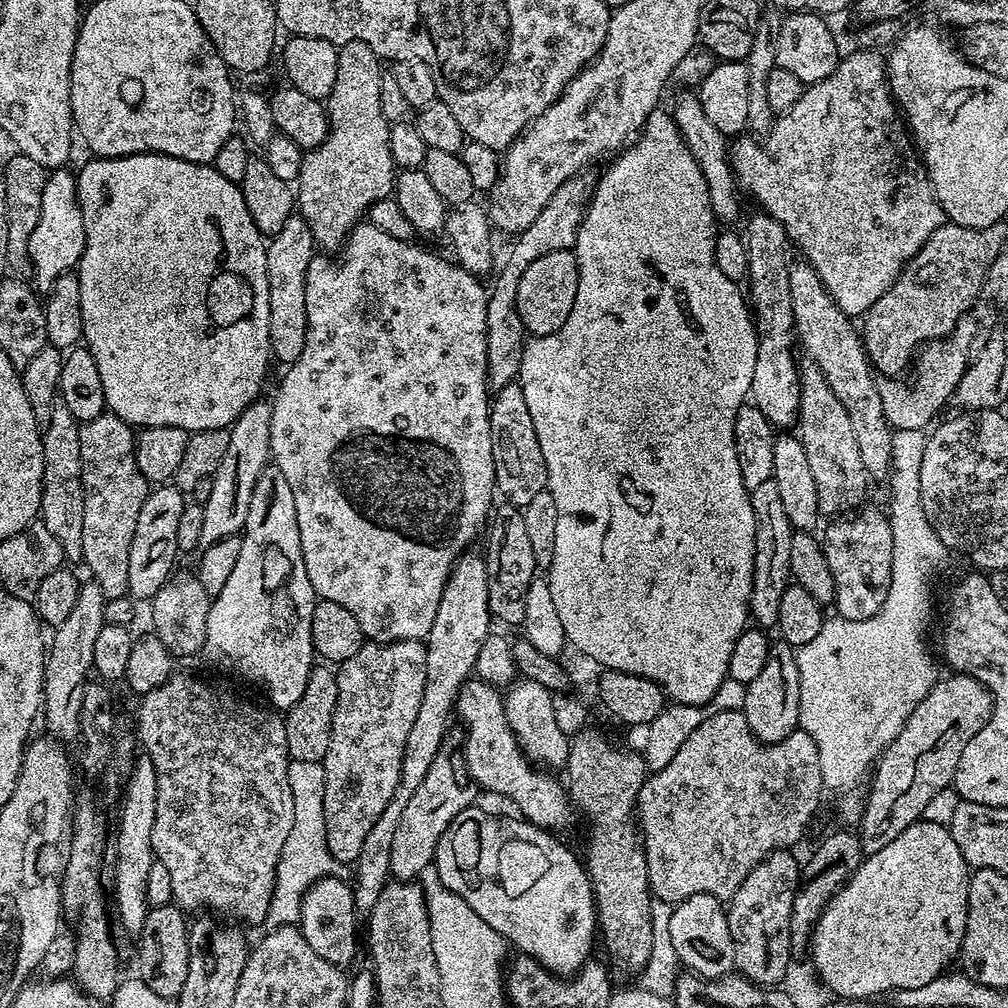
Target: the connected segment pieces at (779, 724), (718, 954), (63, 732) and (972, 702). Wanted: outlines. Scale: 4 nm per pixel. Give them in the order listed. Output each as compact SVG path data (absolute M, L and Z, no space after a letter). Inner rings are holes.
M773 643L766 667L758 673L754 682L747 685L746 702L742 711L750 730L762 743L782 742L782 738L799 729L799 672L796 652L791 644Z
M694 894L675 905L670 916L670 942L681 965L689 973L718 980L736 967L734 938L730 938L730 926L725 905L717 896Z
M94 582L81 583L78 602L74 602L74 611L67 616L66 622L51 633L50 643L44 657L44 698L42 701L42 724L48 727L47 735L61 742L69 742L81 735L80 719L82 702L93 671L94 641L105 624L103 618L104 595L102 586Z
M948 674L948 677L940 678L920 702L917 708L910 714L905 722L904 729L898 734L883 753L881 753L871 773L872 789L868 792L868 800L863 801L864 812L860 816L858 835L860 838L860 849L865 857L878 854L882 846L890 846L902 830L921 819L930 806L930 802L943 788L952 788L958 762L963 760L964 751L968 743L976 739L979 732L989 727L994 716L994 705L992 693L982 682L978 682L973 676L961 676L959 674Z

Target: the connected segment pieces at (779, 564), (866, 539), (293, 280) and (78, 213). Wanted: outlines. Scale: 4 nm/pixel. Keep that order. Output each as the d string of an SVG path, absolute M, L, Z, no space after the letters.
M775 480L762 482L762 486L751 489L750 495L756 519L756 549L754 550L754 574L748 611L751 619L759 627L768 630L778 622L778 606L782 606L782 594L786 594L792 580L790 542L794 529L790 518L786 518L782 494L778 494Z
M864 506L847 518L836 518L822 535L826 562L834 574L835 615L842 619L871 618L882 610L890 590L890 566L894 558L891 519L883 511Z
M293 214L276 234L267 241L266 274L270 286L270 346L273 357L281 360L284 366L290 365L302 354L302 346L306 346L306 270L310 270L310 262L317 255L318 249L310 226L299 214Z
M62 167L48 172L46 186L42 190L42 214L38 217L38 226L34 226L34 234L30 234L30 262L34 273L34 284L44 294L52 289L54 282L58 282L62 274L73 271L79 265L86 247L86 226L82 222L82 210L76 193L77 173L68 171L67 167Z

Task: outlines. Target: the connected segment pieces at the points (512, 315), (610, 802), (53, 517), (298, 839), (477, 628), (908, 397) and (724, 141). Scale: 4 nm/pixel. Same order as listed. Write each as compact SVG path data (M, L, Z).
M577 174L567 180L558 190L554 190L554 198L542 206L542 214L530 222L526 231L519 233L504 260L504 265L495 273L496 281L490 284L488 305L486 306L486 362L488 363L489 389L497 390L513 383L519 377L522 366L522 354L526 343L526 331L518 316L515 306L515 292L519 279L530 262L535 262L542 254L553 253L554 250L575 249L576 235L580 223L588 212L588 202L594 191L591 183L584 181L583 175Z
M585 730L579 732L577 736L571 737L568 746L568 763L566 765L566 773L568 772L568 780L566 779L566 787L568 795L572 797L575 807L579 809L588 819L588 824L592 827L592 837L588 840L588 860L586 856L586 871L588 881L592 883L592 895L596 897L596 919L602 935L602 944L608 947L608 956L612 959L611 967L617 968L620 972L625 972L626 975L635 977L646 966L646 962L650 958L650 946L652 945L652 906L654 897L648 886L648 856L644 853L644 845L642 837L638 831L638 821L634 815L636 811L636 799L642 790L646 779L646 769L644 767L644 758L639 751L631 752L628 748L619 748L612 740L607 740L600 732L592 732L593 730Z
M58 402L54 406L54 410L50 414L50 422L43 425L42 428L42 450L44 451L44 477L42 478L42 498L40 499L40 515L38 517L39 523L46 526L46 530L50 530L50 534L54 534L54 538L58 538L58 542L64 551L65 561L80 562L82 561L82 506L84 505L84 483L82 482L82 446L80 445L80 424L70 414L64 403Z
M298 762L288 765L287 781L290 782L291 797L294 798L294 823L279 855L274 894L267 910L267 929L291 927L300 919L301 902L310 885L325 876L339 873L342 866L337 863L326 846L325 826L325 770L322 762Z
M465 554L456 561L442 590L442 602L438 602L438 614L434 614L434 626L430 626L430 634L424 644L426 690L422 694L422 706L418 706L418 715L414 717L414 726L410 726L410 735L406 738L398 790L394 790L394 798L390 798L386 810L378 814L378 822L370 826L370 834L366 834L354 865L356 884L354 880L351 890L360 914L374 910L378 894L382 894L384 885L389 883L390 846L394 846L394 830L398 830L402 810L406 810L410 798L414 798L414 790L422 786L422 778L426 778L430 762L434 762L440 749L445 747L448 719L453 719L462 686L475 673L478 650L482 650L482 642L486 642L490 634L491 628L488 627L494 624L493 614L488 609L488 561L483 555L471 555Z
M965 318L956 324L956 328L943 340L933 340L919 349L914 360L916 385L911 388L903 384L900 378L884 378L879 381L882 396L882 410L893 429L927 429L927 424L940 412L944 403L956 395L956 387L970 363L968 351L972 348L972 339L976 336L976 324L972 318Z
M696 94L680 96L676 100L676 109L671 109L670 115L676 121L680 136L686 142L690 154L694 154L694 162L702 170L710 190L710 206L717 221L724 226L732 226L740 216L740 199L742 193L737 185L736 176L732 173L730 163L730 140L722 130L718 130L703 113L702 106Z

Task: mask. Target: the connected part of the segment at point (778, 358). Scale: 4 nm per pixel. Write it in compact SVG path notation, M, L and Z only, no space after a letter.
M763 210L756 212L744 231L748 258L746 284L749 284L748 298L757 327L758 344L749 397L774 428L788 430L799 421L801 404L801 369L794 356L796 339L788 277L790 256L786 252L788 239L785 228L773 216Z

